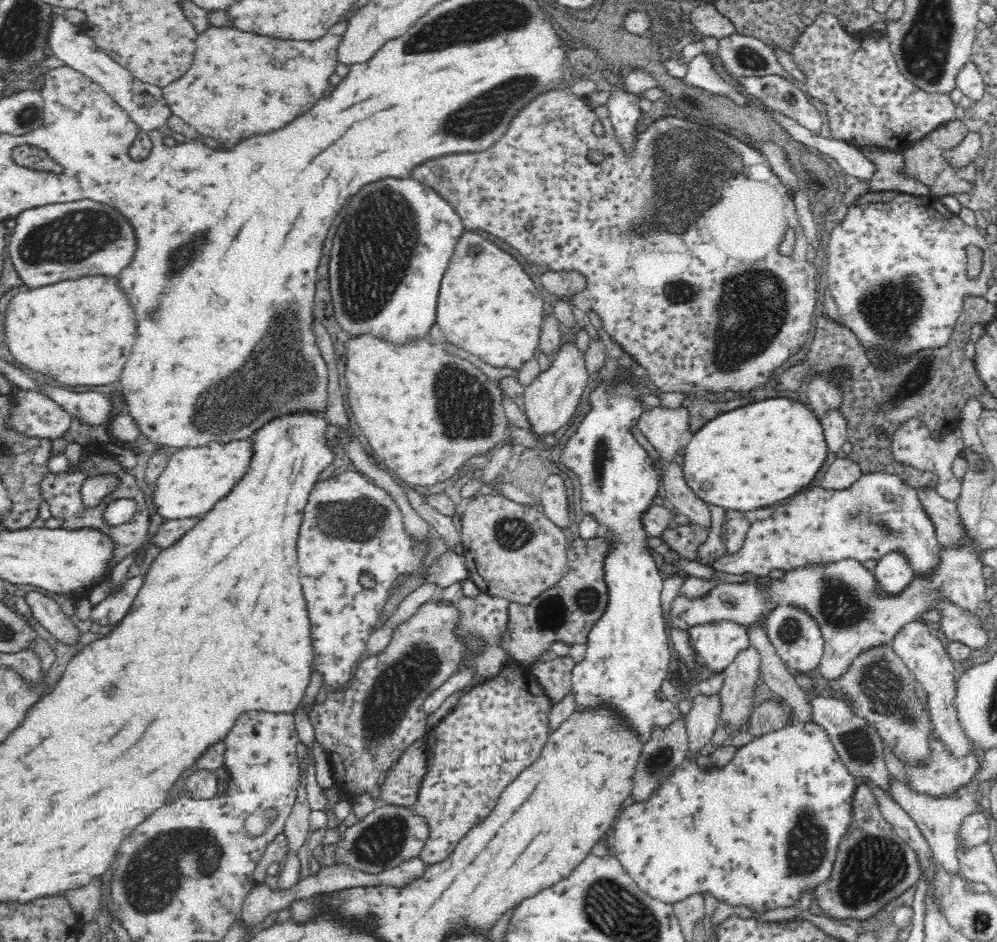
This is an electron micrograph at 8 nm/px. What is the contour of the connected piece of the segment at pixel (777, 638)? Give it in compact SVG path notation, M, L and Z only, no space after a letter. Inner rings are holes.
M781 607L772 615L769 615L766 622L768 636L772 645L776 648L777 654L781 657L784 666L788 670L794 670L799 674L807 674L818 668L824 652L824 642L820 629L808 615L792 609Z

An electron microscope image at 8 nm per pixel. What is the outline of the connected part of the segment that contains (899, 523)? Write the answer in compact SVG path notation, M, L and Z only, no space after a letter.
M871 472L862 474L850 488L844 490L824 492L814 488L810 492L796 494L786 502L780 502L770 517L752 523L740 550L722 556L713 568L734 576L753 575L764 579L773 569L788 571L808 563L827 563L843 558L854 558L863 563L870 559L878 561L886 553L900 549L908 555L915 575L928 573L937 563L941 544L936 540L934 527L919 503L917 489L902 482L898 476L888 472Z

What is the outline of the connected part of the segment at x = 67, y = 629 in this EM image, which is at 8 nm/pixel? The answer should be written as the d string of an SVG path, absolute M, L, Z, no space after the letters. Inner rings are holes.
M28 591L24 595L32 616L55 638L57 644L76 646L80 644L80 630L78 626L68 618L60 606L44 594L35 591Z

